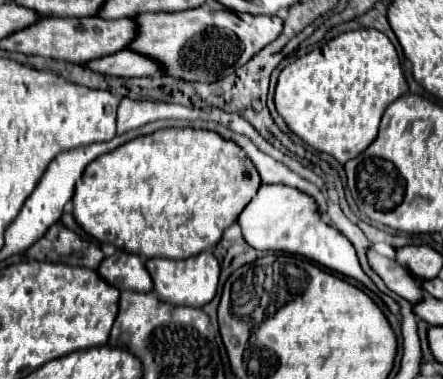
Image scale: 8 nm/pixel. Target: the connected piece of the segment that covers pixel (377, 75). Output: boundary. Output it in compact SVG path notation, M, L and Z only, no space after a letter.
M357 29L331 39L323 47L317 47L311 53L299 57L295 63L287 65L277 81L275 107L289 125L289 129L305 143L333 155L339 163L347 163L375 141L383 111L389 103L393 103L407 91L409 87L401 71L397 51L389 37L377 29Z

